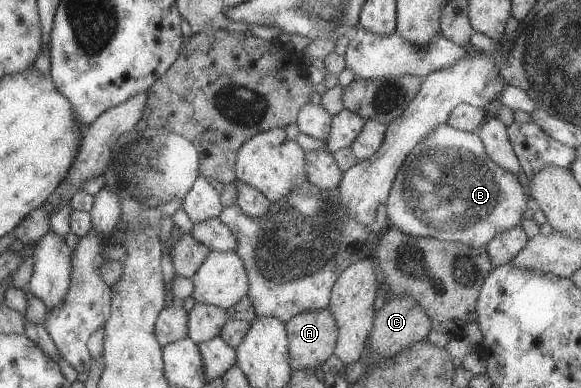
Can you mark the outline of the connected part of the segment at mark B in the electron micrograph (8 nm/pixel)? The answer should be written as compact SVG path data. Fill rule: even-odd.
M444 123L406 154L390 186L385 212L388 226L398 228L407 236L434 238L441 242L458 242L471 248L481 248L497 233L520 225L522 214L531 206L531 202L516 175L502 169L488 157L478 131L460 131Z

